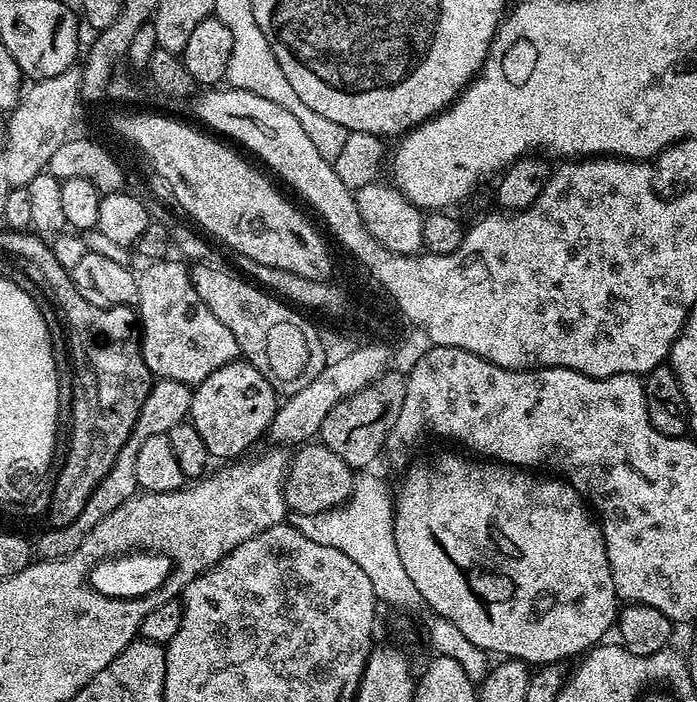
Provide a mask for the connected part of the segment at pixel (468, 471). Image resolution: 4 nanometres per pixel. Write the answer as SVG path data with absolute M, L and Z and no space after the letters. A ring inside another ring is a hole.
M436 456L433 460L420 460L417 464L409 463L403 469L404 477L400 480L400 489L395 489L394 492L394 519L392 525L394 526L394 542L398 542L398 558L402 558L402 567L405 568L406 574L410 577L410 582L414 582L414 586L418 586L418 594L421 601L436 611L435 615L442 620L449 620L454 622L454 626L458 626L458 630L462 630L462 634L466 634L466 638L470 638L470 642L474 642L474 646L478 646L485 654L493 654L497 652L497 657L511 658L513 660L523 660L529 666L543 666L546 664L558 664L561 662L568 662L571 656L579 657L581 654L587 653L589 650L596 647L605 639L604 636L608 631L613 631L614 625L618 620L618 601L616 598L616 591L614 590L614 578L610 570L610 562L606 554L606 546L604 545L603 531L594 519L593 513L590 511L589 505L586 503L584 497L574 491L572 485L560 478L548 478L552 480L543 480L543 475L533 474L531 471L515 466L509 466L503 462L485 462L480 458L472 458L476 460L467 460L464 456Z

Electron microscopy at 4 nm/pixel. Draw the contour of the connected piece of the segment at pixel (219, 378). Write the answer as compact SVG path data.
M233 362L214 370L210 378L195 385L192 396L190 422L202 434L209 457L221 456L224 462L240 458L263 432L265 435L271 429L278 407L278 394L272 383L247 362Z

